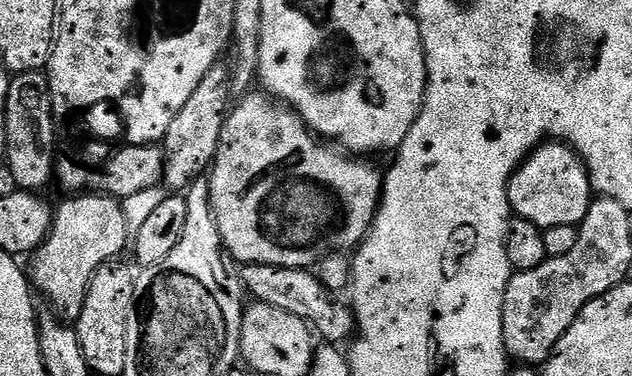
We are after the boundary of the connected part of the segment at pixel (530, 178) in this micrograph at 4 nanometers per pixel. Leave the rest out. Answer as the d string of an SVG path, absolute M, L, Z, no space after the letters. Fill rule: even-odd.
M545 141L516 168L508 183L508 205L519 218L538 225L541 229L554 225L577 226L586 217L594 192L588 179L588 170L580 156L564 141Z

